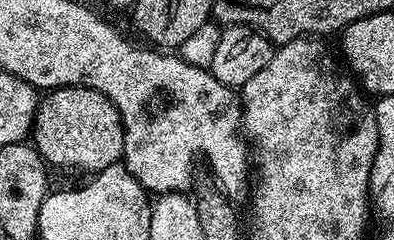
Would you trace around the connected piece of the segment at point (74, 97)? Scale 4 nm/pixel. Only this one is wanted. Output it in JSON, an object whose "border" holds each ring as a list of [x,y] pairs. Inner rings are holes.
{"border":[[[67,86],[49,89],[34,115],[32,144],[51,169],[75,168],[93,174],[123,159],[124,134],[116,106],[94,88]]]}

